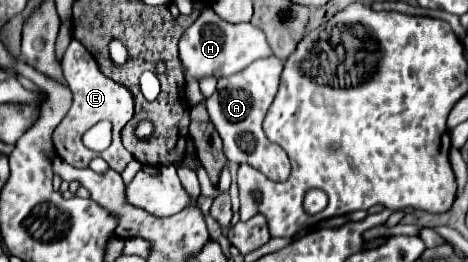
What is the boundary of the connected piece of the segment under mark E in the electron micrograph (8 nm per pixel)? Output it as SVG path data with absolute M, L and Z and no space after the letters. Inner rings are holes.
M72 38L64 58L62 58L62 72L64 72L64 78L68 82L68 88L72 90L74 94L74 102L72 102L72 108L70 112L64 116L64 120L58 124L58 128L54 130L54 148L56 148L56 154L76 166L76 168L88 168L90 160L92 158L104 158L112 170L116 172L122 172L126 168L128 162L132 162L132 154L122 146L122 140L120 140L120 130L126 126L126 122L134 116L134 100L132 100L132 94L128 92L128 88L124 88L122 84L118 82L112 82L110 78L106 78L96 60L92 58L92 54L88 54L88 50L82 46L82 42L76 42L76 38ZM100 120L110 120L112 122L112 130L114 130L114 138L112 138L112 144L104 150L104 152L94 152L94 150L88 150L84 144L82 144L82 136L86 130L90 130L94 124L98 124Z

